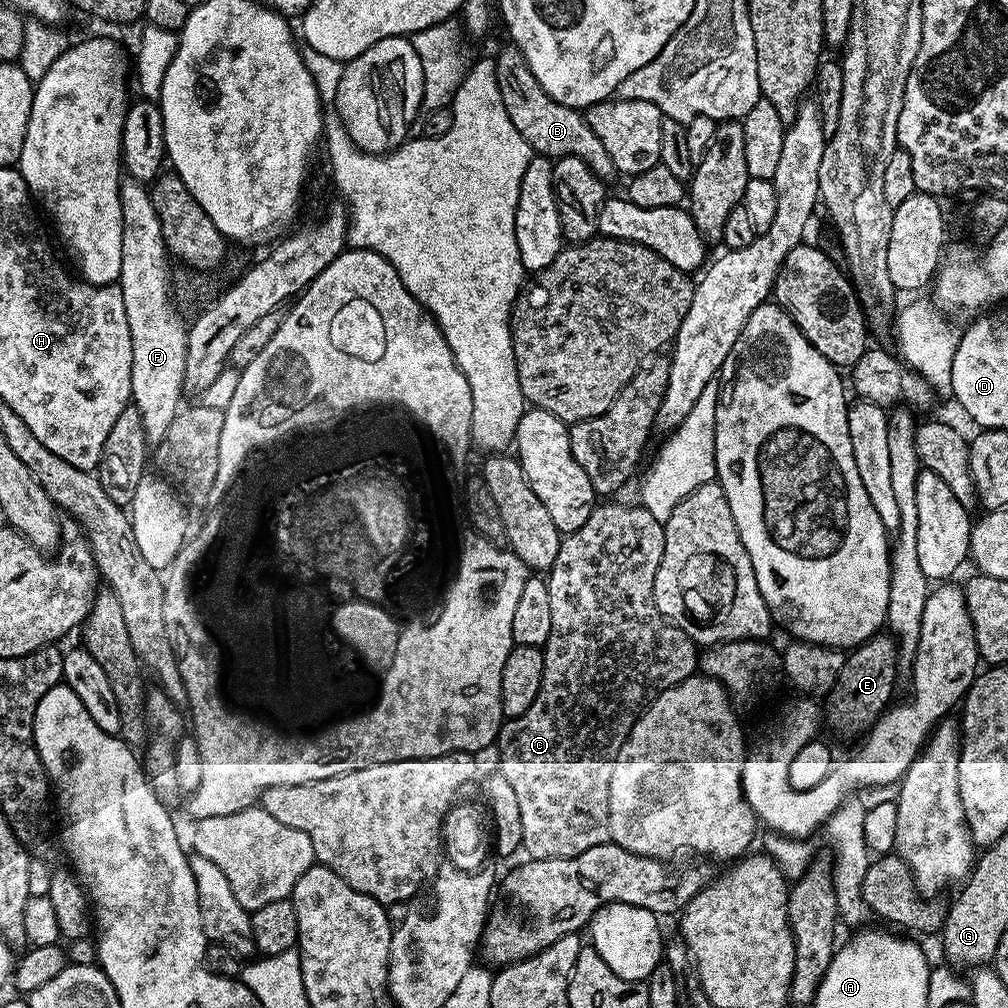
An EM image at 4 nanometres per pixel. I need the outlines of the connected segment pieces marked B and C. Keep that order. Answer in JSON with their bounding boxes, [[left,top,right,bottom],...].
[[494,46,618,182],[498,503,700,860]]

